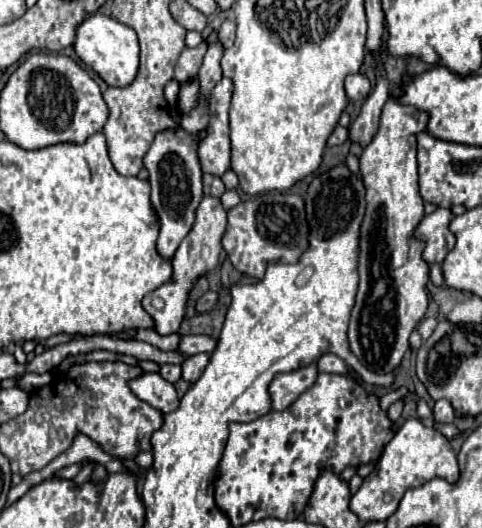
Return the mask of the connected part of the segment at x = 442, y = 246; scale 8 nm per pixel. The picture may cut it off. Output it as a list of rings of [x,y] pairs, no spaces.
[[[437,208],[433,214],[425,216],[419,226],[415,228],[415,238],[425,242],[425,250],[423,250],[423,260],[427,264],[441,264],[443,258],[447,256],[447,252],[453,248],[455,244],[455,236],[449,230],[449,220],[451,220],[451,212],[445,208]]]

